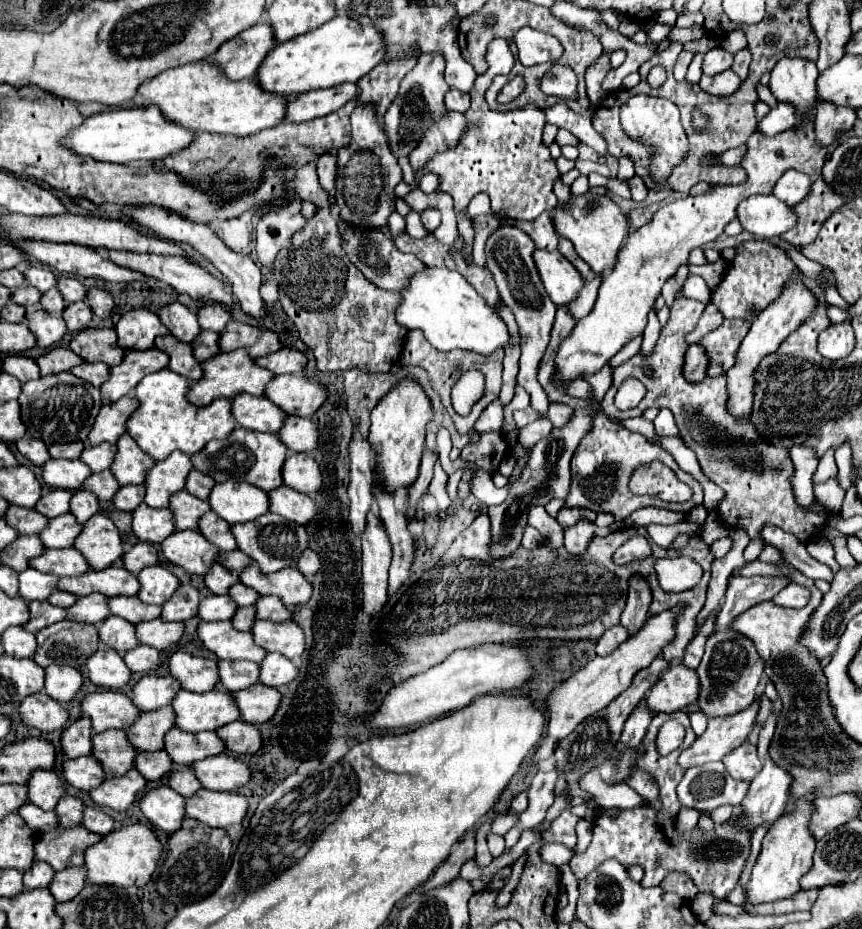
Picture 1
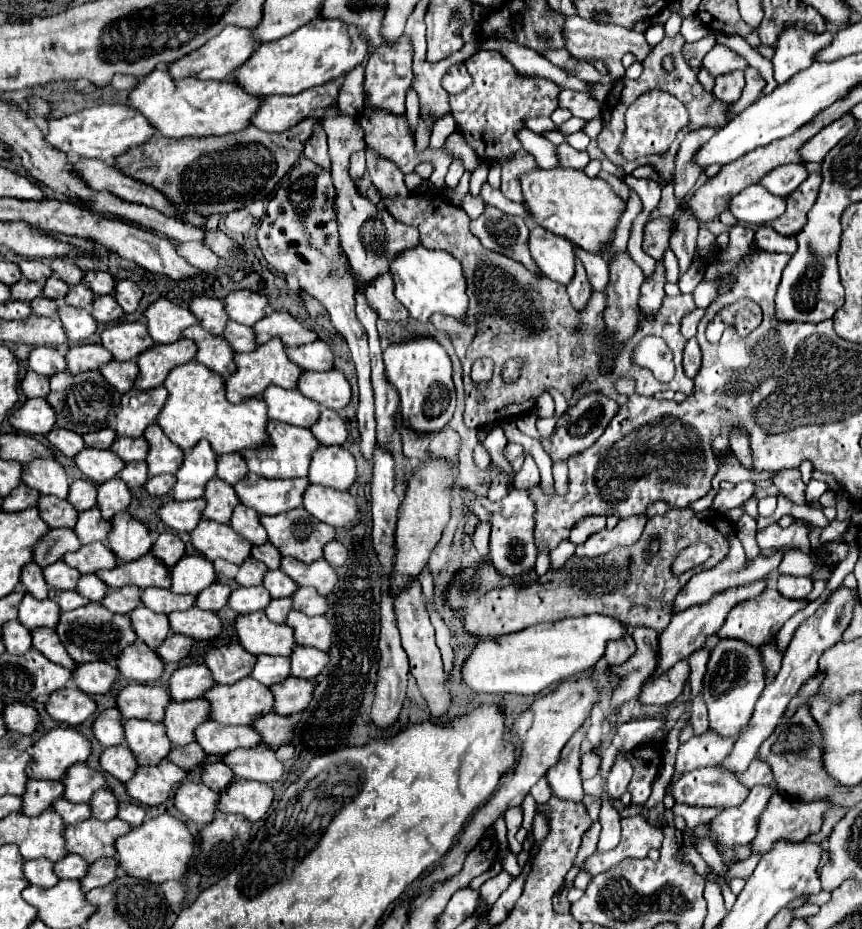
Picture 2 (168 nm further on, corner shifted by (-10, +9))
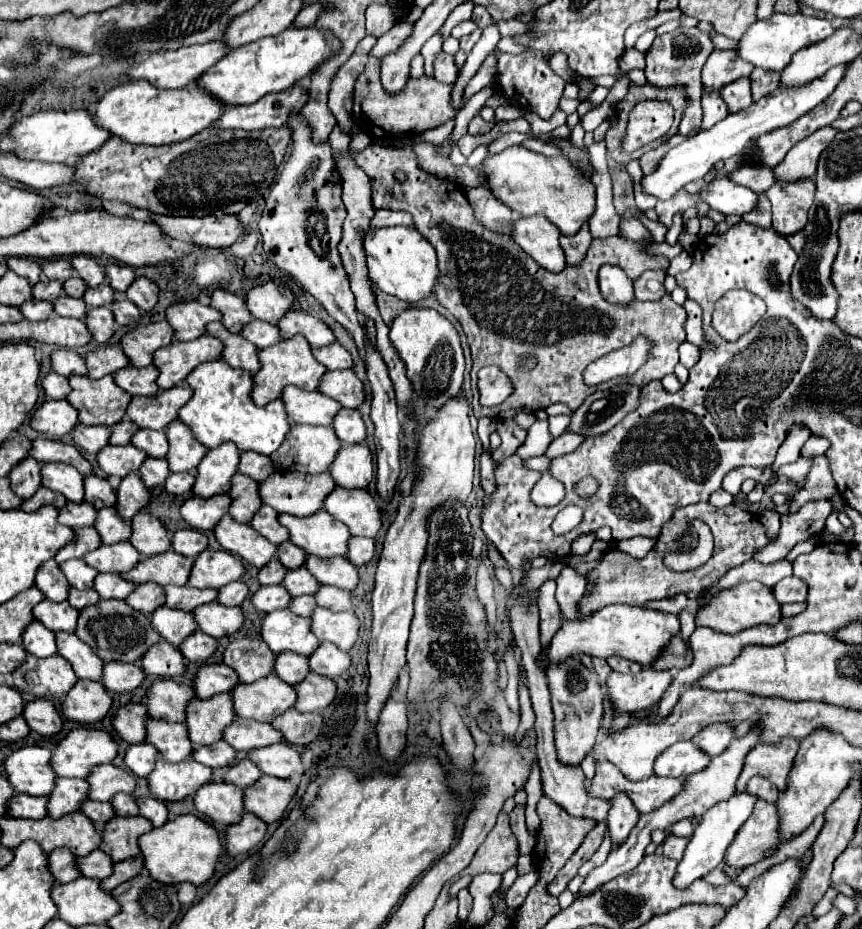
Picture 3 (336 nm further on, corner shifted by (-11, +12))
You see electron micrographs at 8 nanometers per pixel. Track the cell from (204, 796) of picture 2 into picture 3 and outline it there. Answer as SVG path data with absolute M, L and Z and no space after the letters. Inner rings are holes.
M205 783L195 793L195 809L213 823L231 825L243 813L243 789L229 783Z

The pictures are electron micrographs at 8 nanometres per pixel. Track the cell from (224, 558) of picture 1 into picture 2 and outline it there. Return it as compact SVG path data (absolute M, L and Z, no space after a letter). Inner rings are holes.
M262 544L262 546L254 546L252 548L252 558L264 562L270 570L278 570L280 568L280 560L282 560L282 554L276 546L272 544Z

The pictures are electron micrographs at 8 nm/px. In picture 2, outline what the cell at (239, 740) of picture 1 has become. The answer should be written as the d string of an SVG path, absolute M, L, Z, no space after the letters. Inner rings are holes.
M274 712L258 718L258 722L254 720L252 726L262 734L264 744L268 744L272 748L292 742L292 736L294 736L294 720L288 716L274 714Z

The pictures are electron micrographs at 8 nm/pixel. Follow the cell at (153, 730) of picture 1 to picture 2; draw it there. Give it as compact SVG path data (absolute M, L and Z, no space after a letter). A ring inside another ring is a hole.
M204 698L186 700L186 702L170 702L166 708L164 726L168 730L168 738L174 748L182 748L194 742L194 730L210 718L210 706L206 706Z

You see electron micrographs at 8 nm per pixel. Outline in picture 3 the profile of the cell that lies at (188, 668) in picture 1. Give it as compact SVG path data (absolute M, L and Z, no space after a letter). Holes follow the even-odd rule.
M239 639L225 647L223 663L231 667L241 683L251 683L271 675L275 653L261 639Z

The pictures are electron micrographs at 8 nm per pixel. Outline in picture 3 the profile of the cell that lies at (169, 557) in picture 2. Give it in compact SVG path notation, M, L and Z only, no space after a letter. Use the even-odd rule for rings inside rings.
M195 529L175 531L171 537L171 549L179 555L195 559L201 551L207 549L207 537Z

